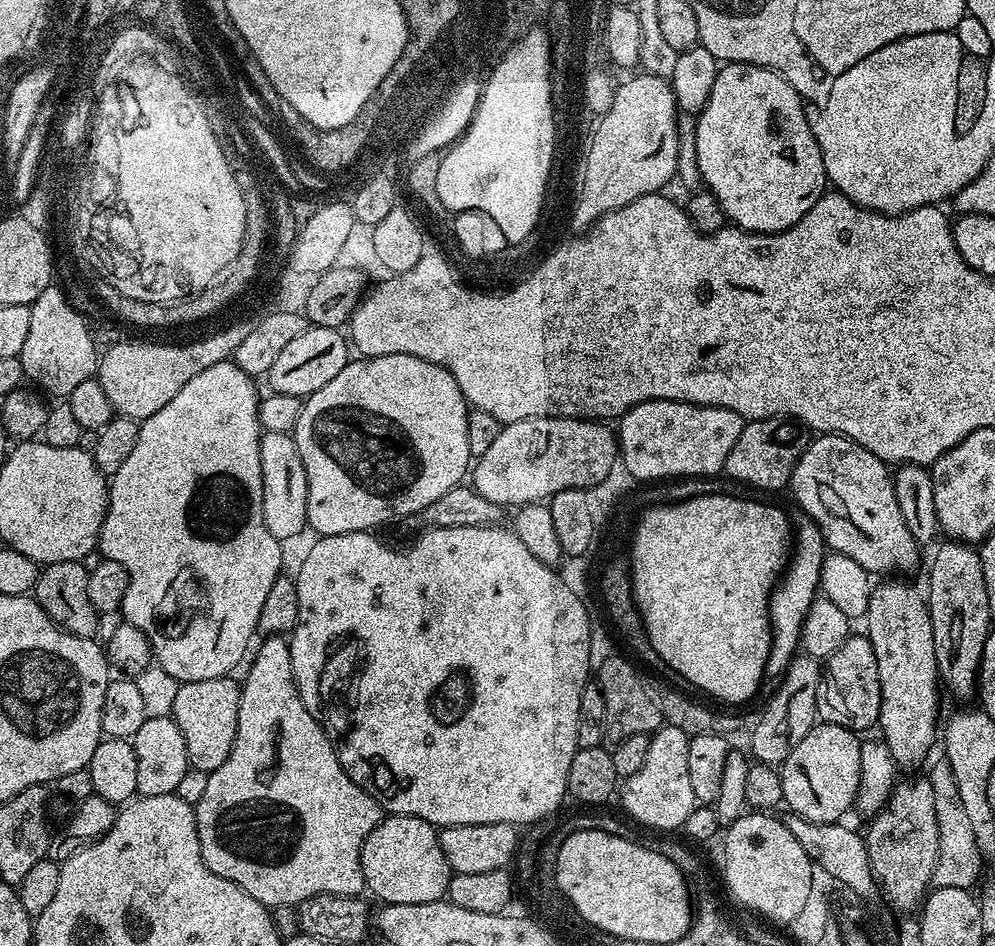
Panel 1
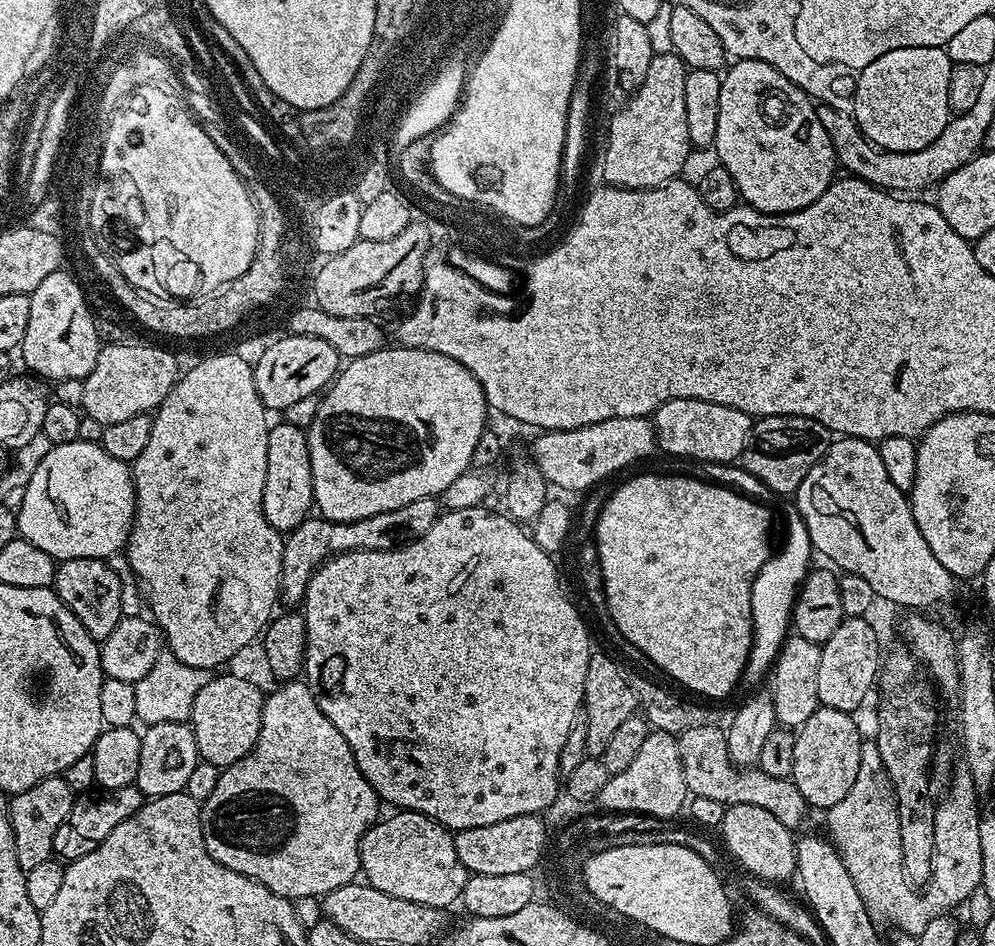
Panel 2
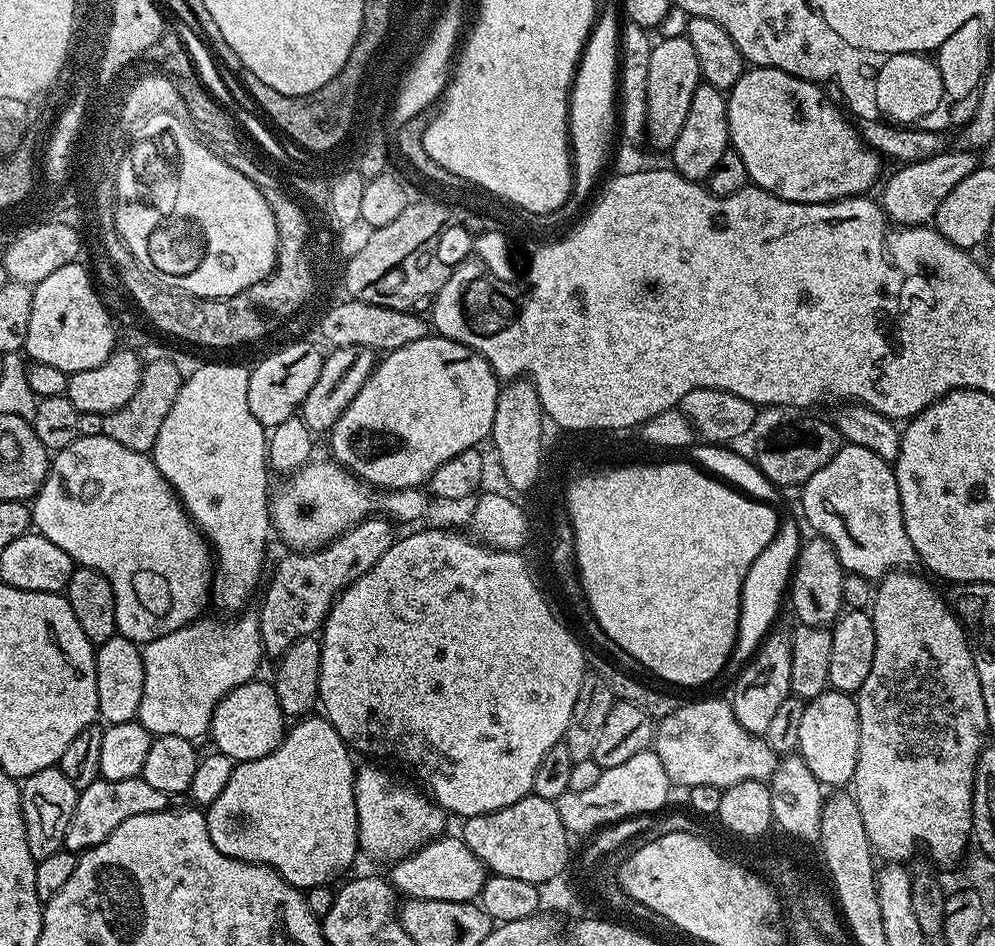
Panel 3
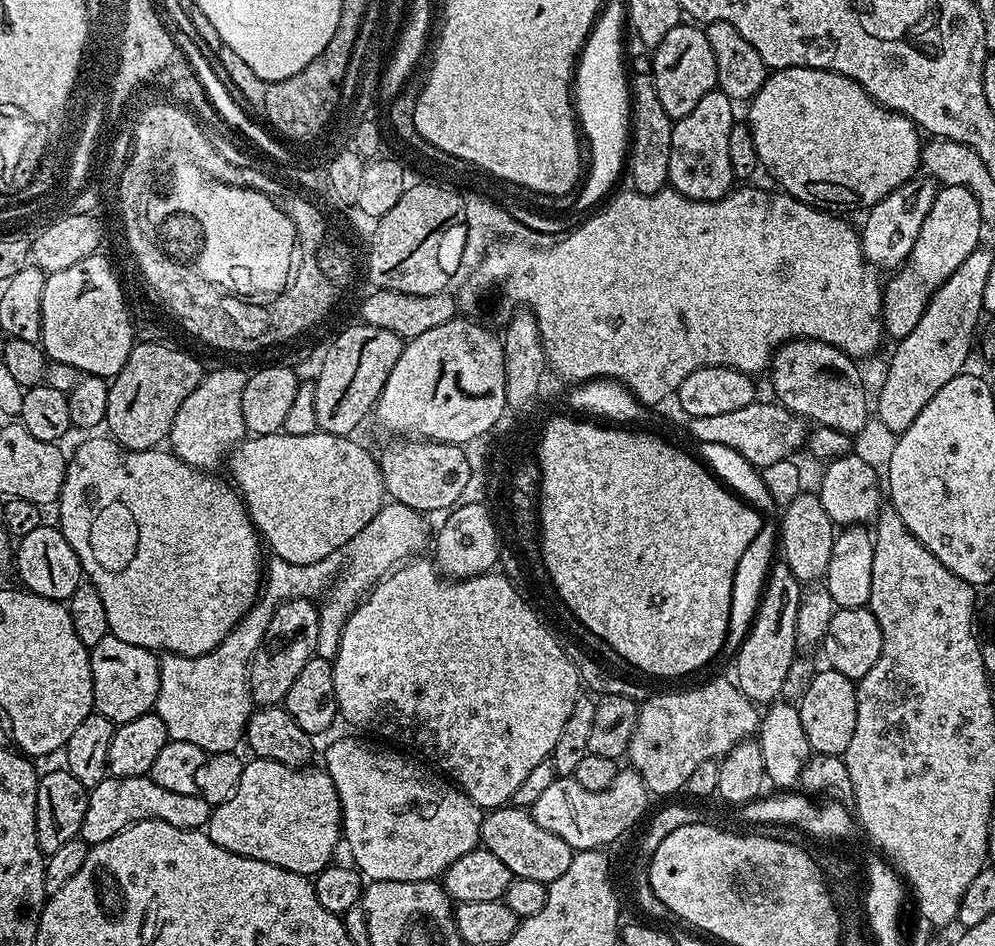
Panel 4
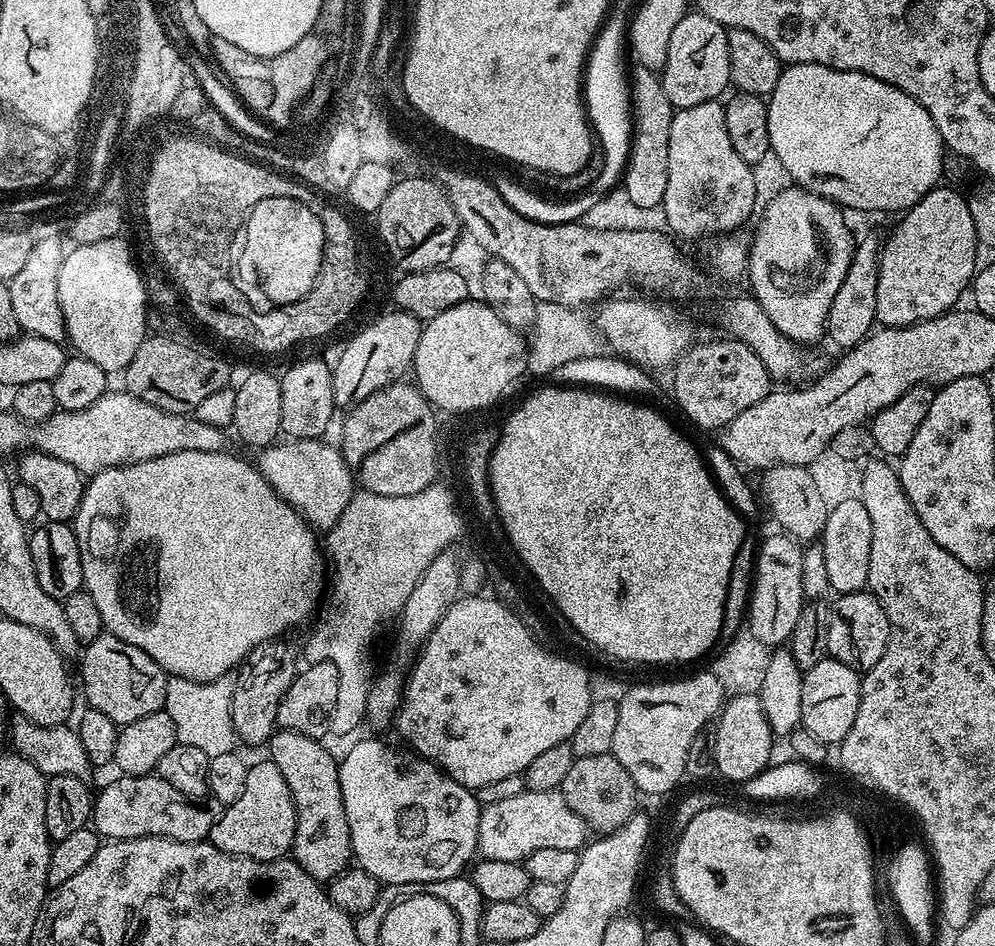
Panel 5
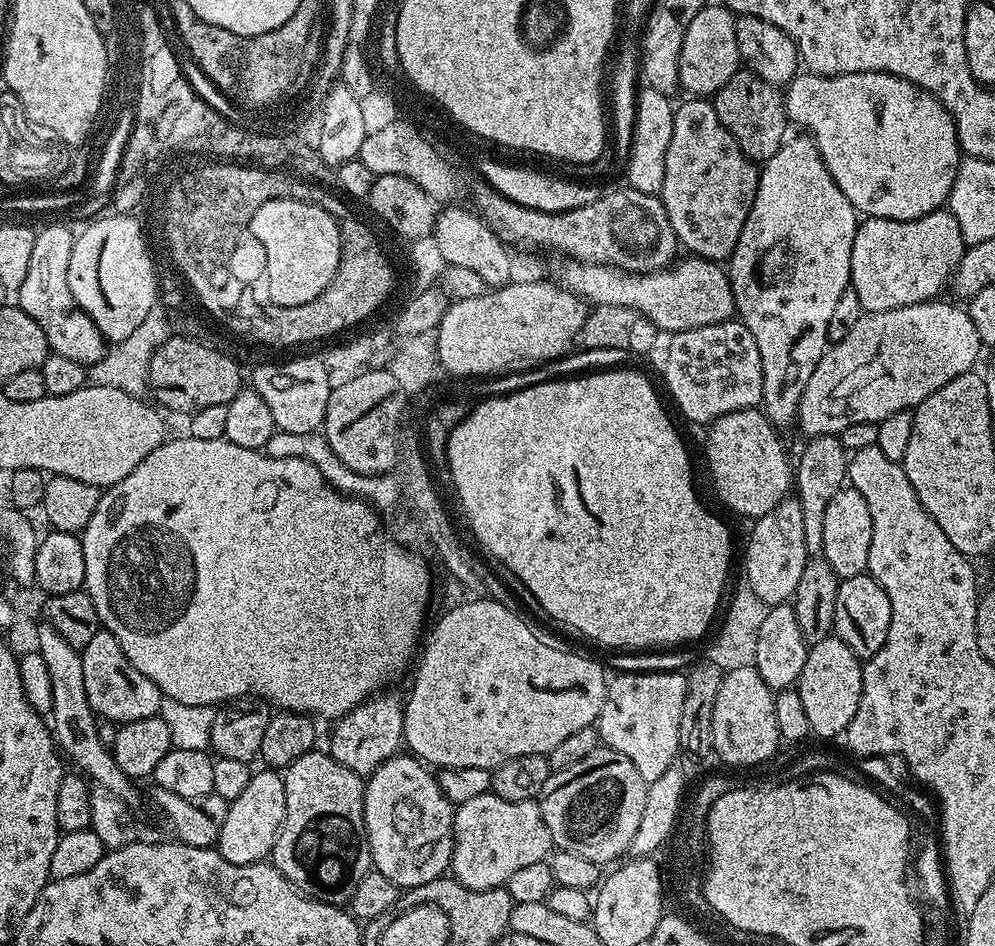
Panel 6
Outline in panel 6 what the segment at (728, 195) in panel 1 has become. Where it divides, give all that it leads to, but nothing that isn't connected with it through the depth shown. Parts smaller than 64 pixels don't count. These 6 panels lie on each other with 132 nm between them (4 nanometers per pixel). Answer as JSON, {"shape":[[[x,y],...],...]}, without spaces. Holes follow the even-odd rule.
{"shape":[[[859,72],[858,74],[842,74],[841,76],[817,76],[815,74],[798,74],[786,85],[784,92],[784,111],[788,113],[789,121],[796,124],[797,129],[803,130],[816,141],[822,154],[822,162],[826,162],[826,170],[830,170],[830,178],[838,182],[842,194],[850,198],[857,213],[865,217],[877,216],[891,220],[917,220],[926,214],[943,209],[948,202],[948,195],[954,186],[956,171],[962,159],[960,143],[956,137],[956,127],[952,116],[942,106],[940,100],[935,100],[929,92],[923,92],[916,84],[903,80],[901,76],[891,76],[885,72]]]}

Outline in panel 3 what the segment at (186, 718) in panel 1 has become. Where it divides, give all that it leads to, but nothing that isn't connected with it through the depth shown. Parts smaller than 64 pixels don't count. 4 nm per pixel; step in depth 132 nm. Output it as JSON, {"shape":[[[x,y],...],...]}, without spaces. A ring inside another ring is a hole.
{"shape":[[[257,678],[230,690],[212,715],[210,737],[215,751],[226,754],[231,760],[243,762],[266,758],[280,743],[284,741],[286,717],[278,702],[278,694],[271,683]]]}

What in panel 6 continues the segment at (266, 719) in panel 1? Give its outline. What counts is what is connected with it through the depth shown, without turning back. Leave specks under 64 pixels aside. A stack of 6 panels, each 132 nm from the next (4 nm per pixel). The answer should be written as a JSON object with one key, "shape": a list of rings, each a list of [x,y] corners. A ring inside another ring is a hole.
{"shape":[[[276,770],[253,771],[246,790],[238,794],[228,805],[226,822],[222,822],[218,851],[226,862],[258,864],[267,861],[280,833],[286,814],[286,786],[284,777]]]}

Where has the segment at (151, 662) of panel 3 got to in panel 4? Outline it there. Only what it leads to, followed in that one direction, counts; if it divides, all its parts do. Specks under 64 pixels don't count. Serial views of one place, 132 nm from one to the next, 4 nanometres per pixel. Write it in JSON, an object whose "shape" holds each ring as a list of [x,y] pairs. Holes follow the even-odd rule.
{"shape":[[[395,502],[385,503],[383,508],[362,526],[359,534],[354,534],[350,542],[344,548],[334,550],[322,562],[313,564],[291,564],[285,560],[275,558],[267,561],[266,571],[262,576],[262,587],[252,609],[238,621],[222,638],[220,645],[201,656],[183,656],[169,652],[159,657],[160,661],[160,685],[158,686],[158,698],[154,709],[156,715],[166,722],[166,730],[173,740],[182,742],[194,742],[206,754],[214,752],[231,752],[237,746],[236,743],[245,739],[248,730],[248,720],[254,711],[252,692],[248,689],[248,667],[266,634],[266,626],[270,626],[270,618],[274,618],[274,610],[286,600],[311,600],[318,602],[320,610],[320,625],[318,626],[317,653],[327,660],[336,659],[338,642],[342,638],[342,630],[361,600],[388,575],[394,568],[413,559],[424,548],[424,520],[419,512],[410,510],[410,506],[402,506]]]}

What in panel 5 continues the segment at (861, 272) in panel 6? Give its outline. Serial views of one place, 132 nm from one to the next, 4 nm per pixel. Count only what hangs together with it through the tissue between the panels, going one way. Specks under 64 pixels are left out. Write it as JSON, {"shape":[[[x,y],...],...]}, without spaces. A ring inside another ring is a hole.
{"shape":[[[931,188],[919,202],[899,217],[896,229],[883,241],[878,266],[878,294],[876,295],[876,319],[886,328],[905,328],[919,320],[929,320],[953,311],[960,295],[969,291],[972,277],[978,271],[976,248],[978,241],[974,230],[974,218],[970,218],[970,206],[965,193],[952,188]]]}

